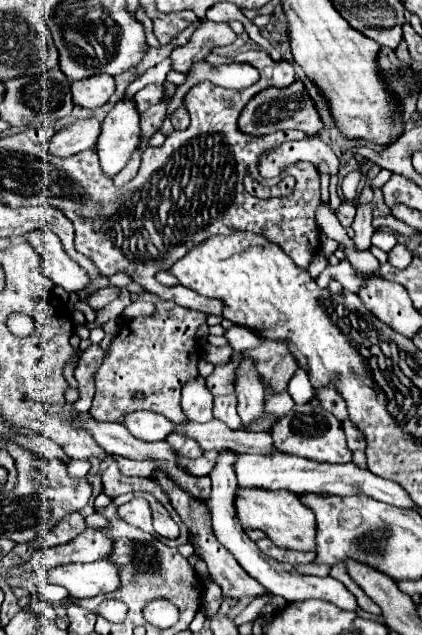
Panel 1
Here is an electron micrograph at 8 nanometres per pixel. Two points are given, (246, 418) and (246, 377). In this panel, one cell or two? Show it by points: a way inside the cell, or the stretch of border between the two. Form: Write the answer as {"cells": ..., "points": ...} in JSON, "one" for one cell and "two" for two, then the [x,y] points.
{"cells":"one","points":[[250,411]]}

